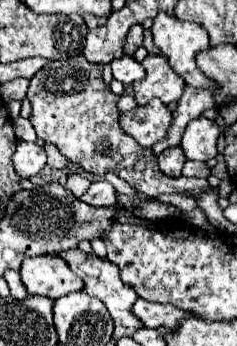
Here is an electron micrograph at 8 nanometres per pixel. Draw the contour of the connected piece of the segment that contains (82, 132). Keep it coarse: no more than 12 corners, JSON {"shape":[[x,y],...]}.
{"shape":[[49,61],[27,99],[37,137],[137,191],[209,187],[167,177],[121,127],[103,63]]}

